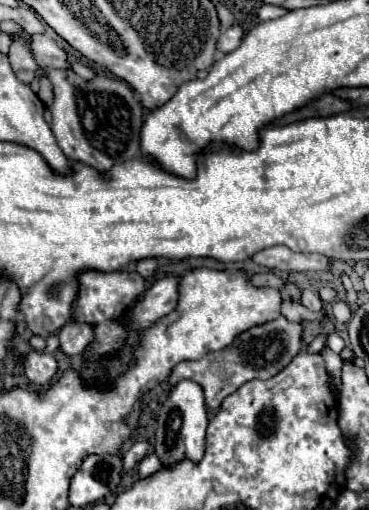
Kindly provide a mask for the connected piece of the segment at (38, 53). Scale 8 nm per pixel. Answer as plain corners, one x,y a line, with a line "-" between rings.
33,34
29,40
33,56
41,68
71,68
67,52
55,40
45,34

